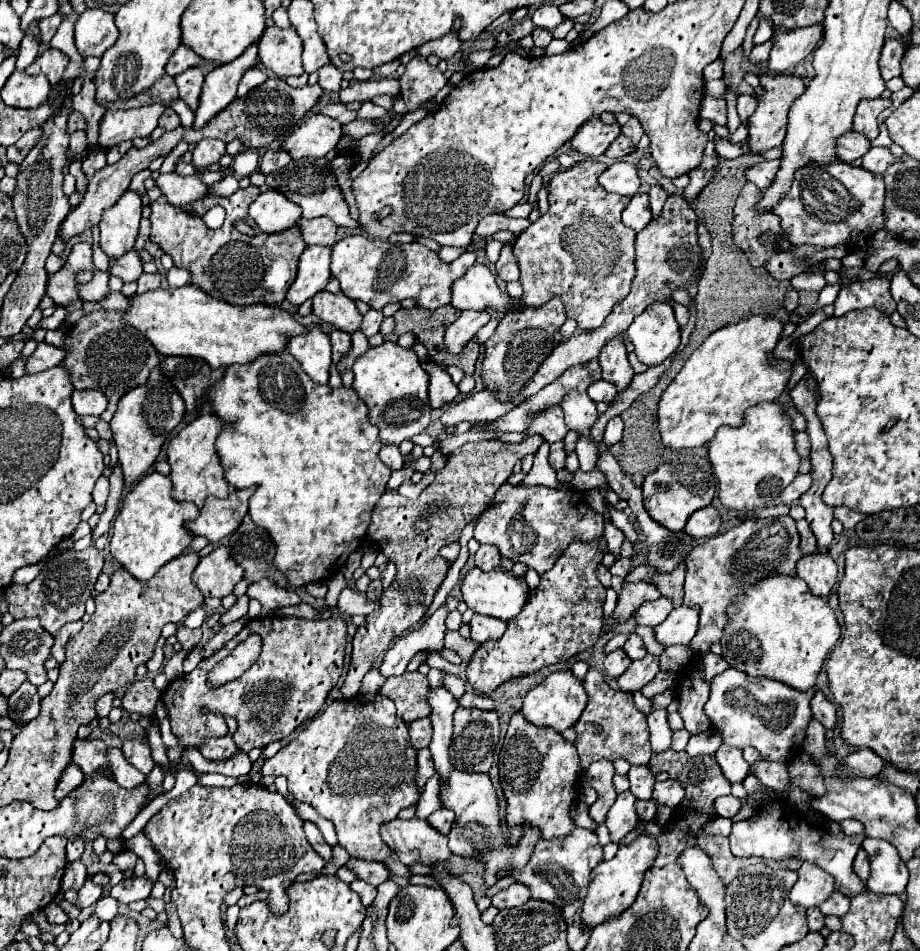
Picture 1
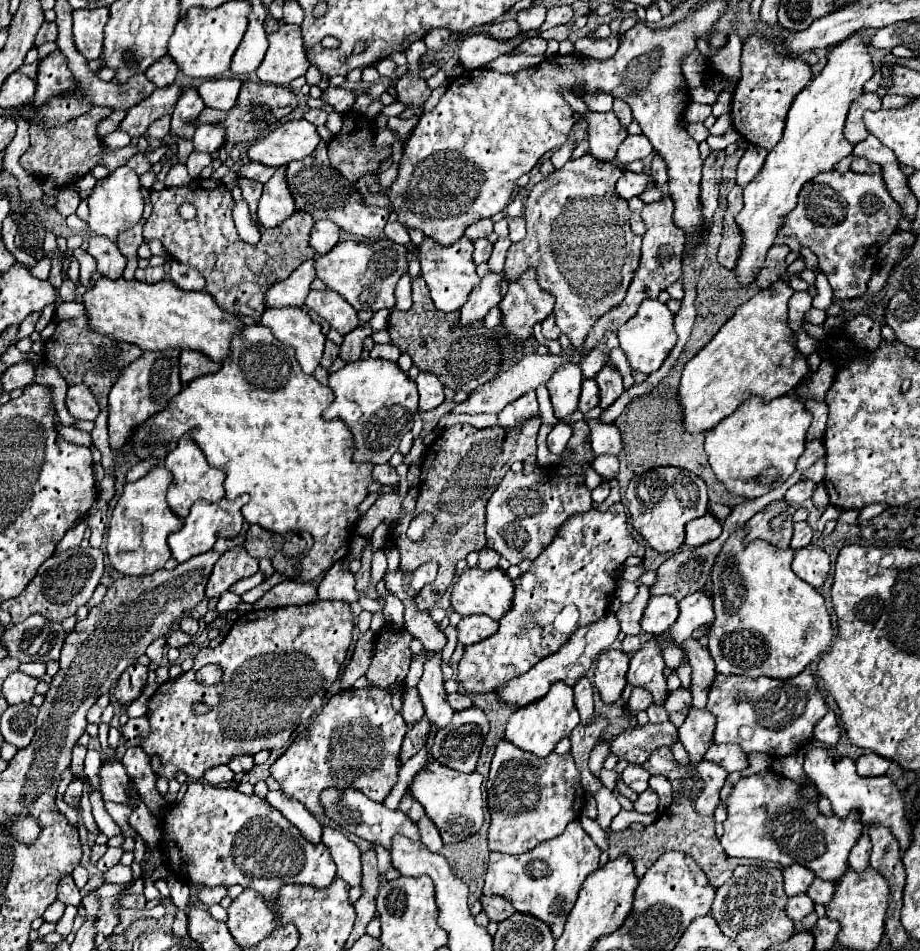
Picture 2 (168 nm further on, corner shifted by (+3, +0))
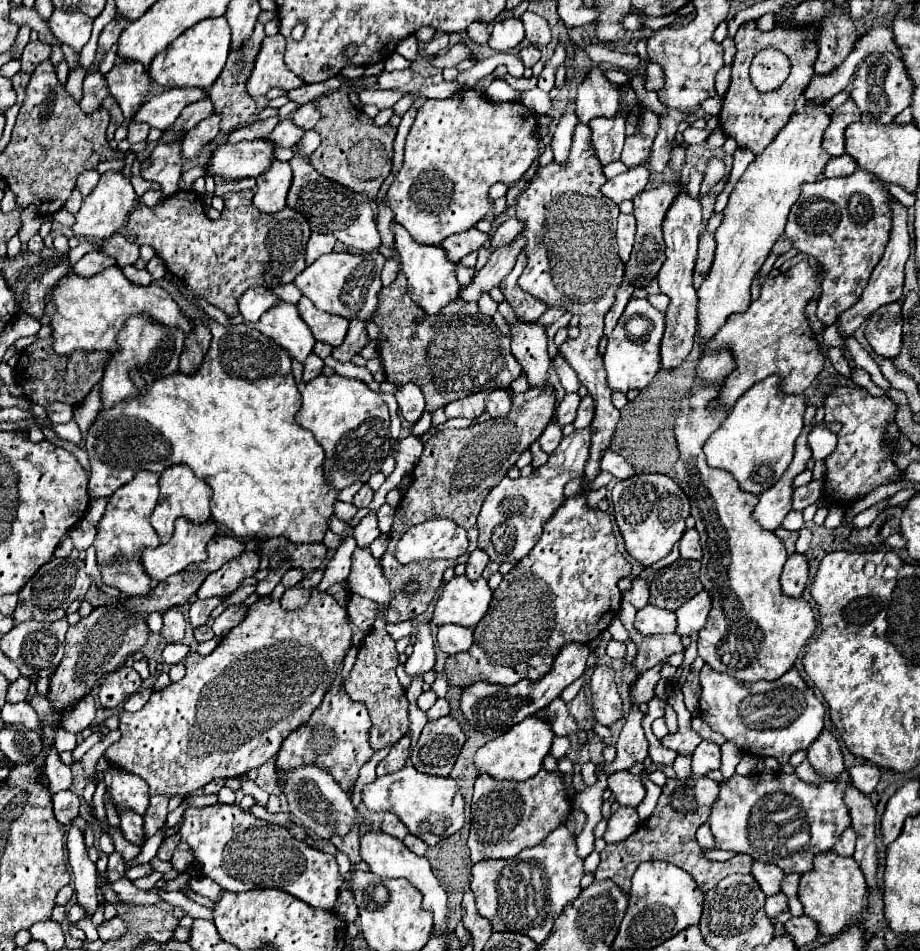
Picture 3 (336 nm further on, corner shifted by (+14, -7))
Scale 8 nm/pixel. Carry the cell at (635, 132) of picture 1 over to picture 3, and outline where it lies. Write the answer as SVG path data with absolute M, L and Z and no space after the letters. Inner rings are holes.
M594 67L590 69L584 77L582 83L578 85L578 95L576 95L576 115L578 121L588 123L598 117L614 117L618 111L618 85L610 83L608 77L602 73L602 69Z

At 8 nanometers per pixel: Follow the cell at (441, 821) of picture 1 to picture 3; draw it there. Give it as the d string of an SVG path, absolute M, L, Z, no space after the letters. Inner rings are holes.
M408 835L408 837L404 839L404 845L406 845L412 853L416 853L416 855L424 855L424 853L426 853L426 847L428 847L422 839L418 839L418 837L414 837L414 835Z

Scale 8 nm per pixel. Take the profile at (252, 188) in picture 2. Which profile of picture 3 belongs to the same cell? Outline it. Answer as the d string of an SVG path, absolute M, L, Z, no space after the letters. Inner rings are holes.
M178 191L176 195L160 201L156 207L146 207L138 203L124 225L126 235L136 237L136 245L152 245L156 255L166 263L166 269L178 277L194 295L204 297L212 305L220 307L226 315L238 313L240 295L252 285L282 285L292 283L294 277L304 271L304 249L310 237L308 221L296 209L288 205L278 213L262 213L252 205L252 191L226 193L224 211L220 219L212 221L204 213L204 205L194 191Z

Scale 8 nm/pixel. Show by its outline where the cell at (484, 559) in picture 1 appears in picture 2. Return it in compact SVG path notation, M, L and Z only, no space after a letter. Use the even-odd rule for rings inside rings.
M481 548L479 550L479 562L477 562L477 568L481 568L481 570L493 570L493 568L497 568L497 562L499 562L499 554L495 552L495 550L491 550L491 548Z

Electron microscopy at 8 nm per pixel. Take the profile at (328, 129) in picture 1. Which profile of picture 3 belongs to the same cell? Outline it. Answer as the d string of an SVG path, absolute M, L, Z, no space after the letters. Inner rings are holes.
M264 139L224 143L212 151L210 161L204 167L206 175L218 175L222 179L246 179L258 177L270 167L274 145Z

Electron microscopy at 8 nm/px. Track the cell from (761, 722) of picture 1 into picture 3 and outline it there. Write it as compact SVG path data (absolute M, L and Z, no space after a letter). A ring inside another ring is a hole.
M704 665L700 671L700 717L742 751L786 763L798 749L808 749L824 729L824 705L792 667L776 681L742 683Z

